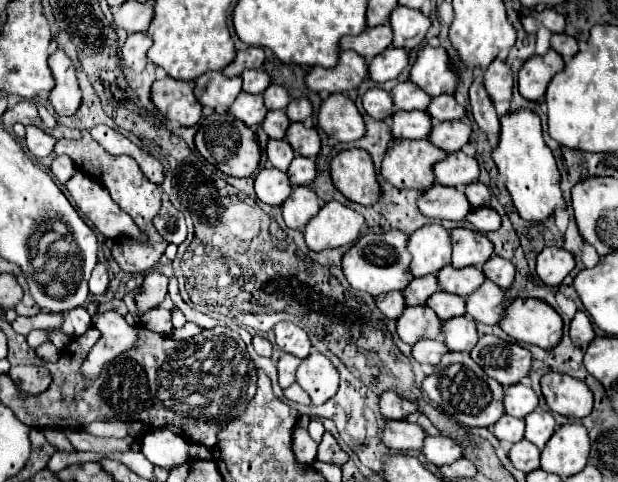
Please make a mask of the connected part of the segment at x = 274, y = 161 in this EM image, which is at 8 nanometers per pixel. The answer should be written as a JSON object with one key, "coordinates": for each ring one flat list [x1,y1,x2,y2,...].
{"coordinates":[[270,140,266,154,268,154,270,164,282,172,286,172,290,162,294,160,294,150,286,140]]}

